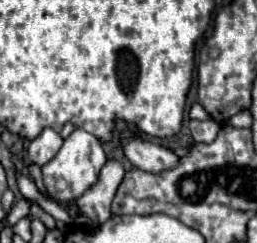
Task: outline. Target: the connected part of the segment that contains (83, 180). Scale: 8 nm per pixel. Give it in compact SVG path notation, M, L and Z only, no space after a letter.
M75 129L63 143L63 147L59 149L59 153L47 163L43 165L43 183L45 183L45 195L53 201L75 201L77 197L81 197L91 185L95 185L95 181L99 179L99 171L105 165L107 157L103 153L101 143L97 141L95 135L87 133L85 129Z

